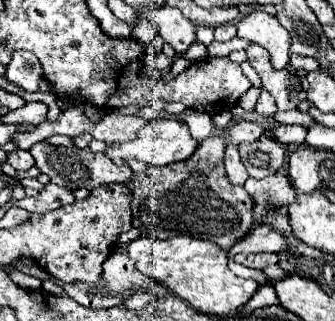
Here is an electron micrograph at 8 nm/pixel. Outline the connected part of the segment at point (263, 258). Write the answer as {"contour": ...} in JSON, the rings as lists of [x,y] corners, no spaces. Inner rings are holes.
{"contour":[[[250,253],[250,255],[236,255],[234,261],[246,265],[246,267],[264,269],[270,263],[278,263],[278,255],[276,253]]]}

